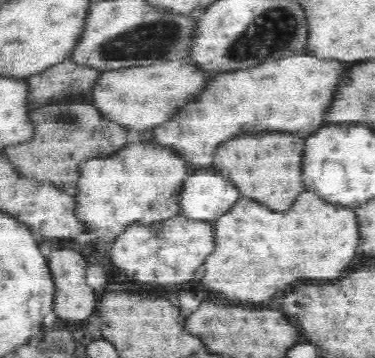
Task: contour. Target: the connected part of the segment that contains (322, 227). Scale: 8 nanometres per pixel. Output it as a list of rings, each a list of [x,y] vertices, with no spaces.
[[[311,192],[299,194],[295,204],[285,212],[271,212],[249,198],[241,198],[233,204],[233,208],[227,210],[227,214],[215,218],[213,232],[215,232],[215,248],[205,260],[203,288],[231,302],[255,302],[255,304],[271,300],[271,296],[281,294],[289,284],[297,280],[339,278],[345,266],[353,260],[359,242],[357,222],[351,208],[325,204]]]

